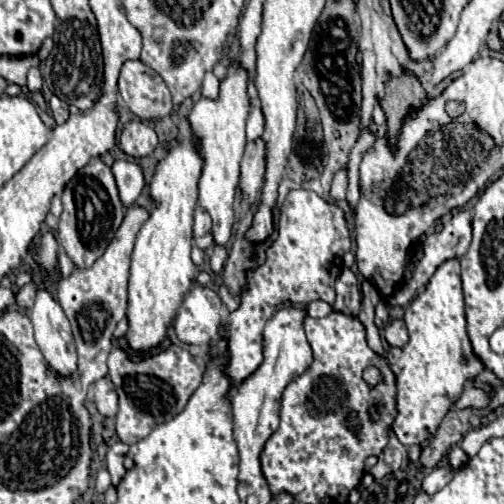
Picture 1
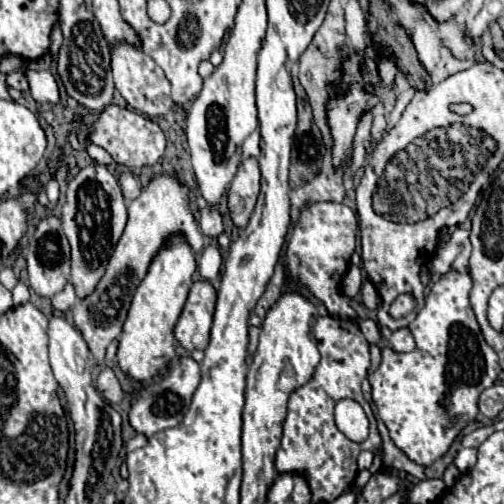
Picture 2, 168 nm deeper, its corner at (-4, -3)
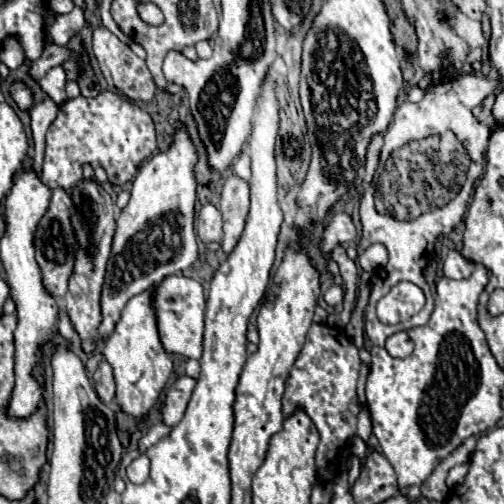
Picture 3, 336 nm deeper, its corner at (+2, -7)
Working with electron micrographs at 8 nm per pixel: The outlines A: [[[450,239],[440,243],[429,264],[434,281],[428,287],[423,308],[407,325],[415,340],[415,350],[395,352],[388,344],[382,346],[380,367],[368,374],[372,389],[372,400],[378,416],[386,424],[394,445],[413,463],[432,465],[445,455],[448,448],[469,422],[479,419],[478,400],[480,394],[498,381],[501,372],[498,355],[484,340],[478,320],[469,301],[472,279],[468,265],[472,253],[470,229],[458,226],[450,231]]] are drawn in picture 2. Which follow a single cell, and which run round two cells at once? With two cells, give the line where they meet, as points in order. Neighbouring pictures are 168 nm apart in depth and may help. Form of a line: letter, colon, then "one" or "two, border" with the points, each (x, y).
A: two, border (468, 272), (452, 269), (435, 277)

